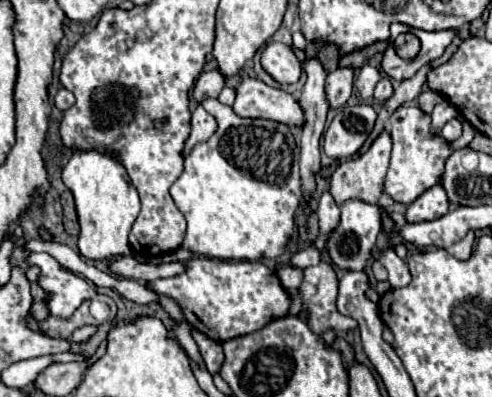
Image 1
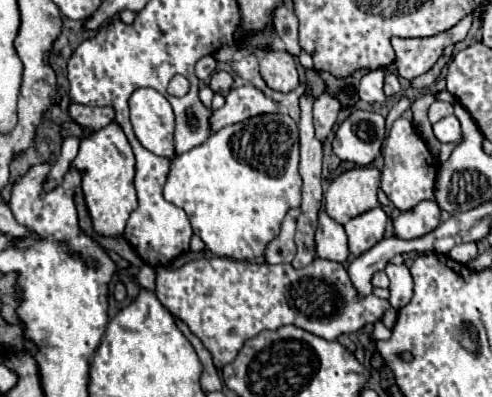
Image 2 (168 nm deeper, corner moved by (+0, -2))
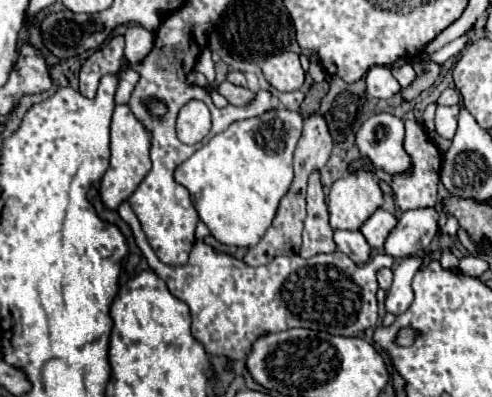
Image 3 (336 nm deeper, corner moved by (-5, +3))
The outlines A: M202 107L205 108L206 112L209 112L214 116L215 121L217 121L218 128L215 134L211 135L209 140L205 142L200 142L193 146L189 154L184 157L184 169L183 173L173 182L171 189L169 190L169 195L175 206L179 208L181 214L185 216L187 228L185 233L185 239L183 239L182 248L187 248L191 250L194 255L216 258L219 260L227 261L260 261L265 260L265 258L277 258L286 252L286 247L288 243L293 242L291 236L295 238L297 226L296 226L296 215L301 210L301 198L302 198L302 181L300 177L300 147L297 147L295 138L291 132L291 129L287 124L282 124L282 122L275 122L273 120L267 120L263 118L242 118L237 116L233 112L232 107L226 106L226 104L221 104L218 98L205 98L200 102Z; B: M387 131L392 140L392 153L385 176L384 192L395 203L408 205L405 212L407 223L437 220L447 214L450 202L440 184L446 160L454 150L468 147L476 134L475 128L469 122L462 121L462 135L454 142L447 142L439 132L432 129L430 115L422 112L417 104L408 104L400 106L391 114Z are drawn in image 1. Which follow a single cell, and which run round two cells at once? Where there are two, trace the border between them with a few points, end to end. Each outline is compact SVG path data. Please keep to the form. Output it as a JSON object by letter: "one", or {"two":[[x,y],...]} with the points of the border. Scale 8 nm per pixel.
{"A":"one","B":{"two":[[439,183],[435,183],[407,204]]}}

